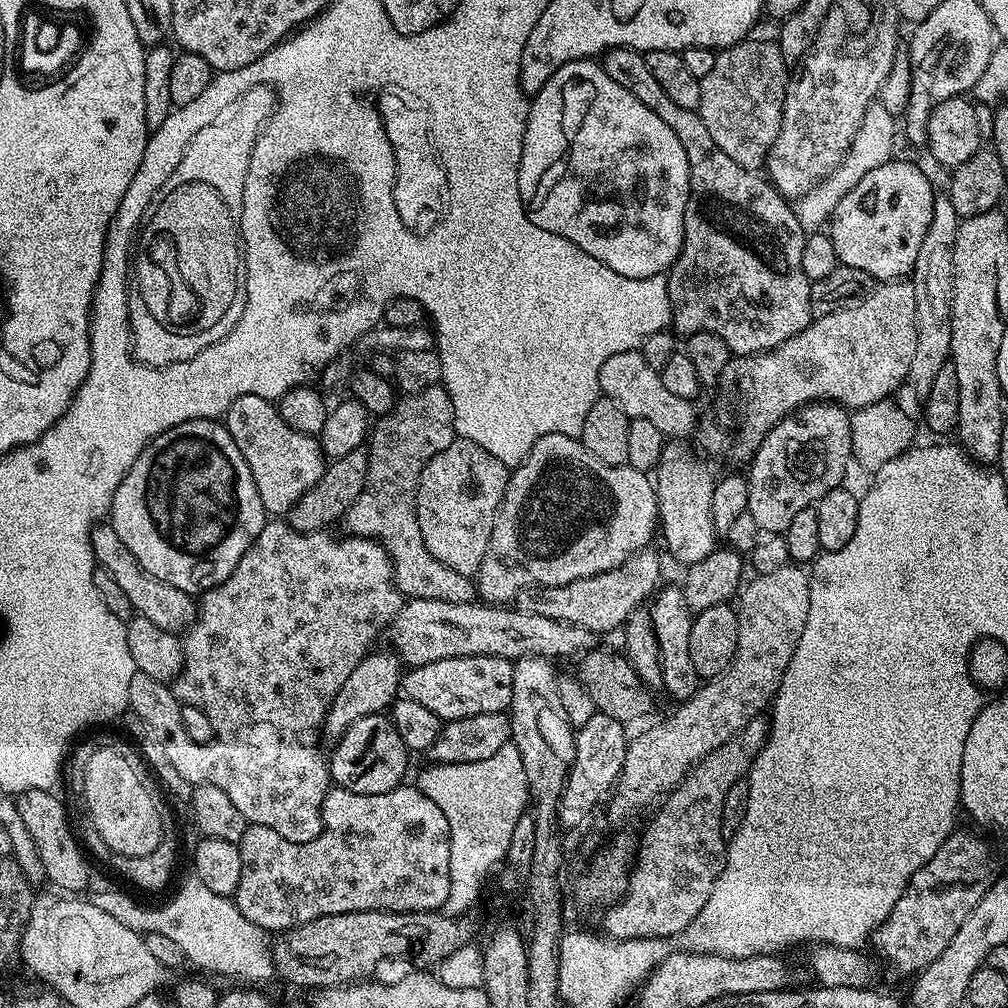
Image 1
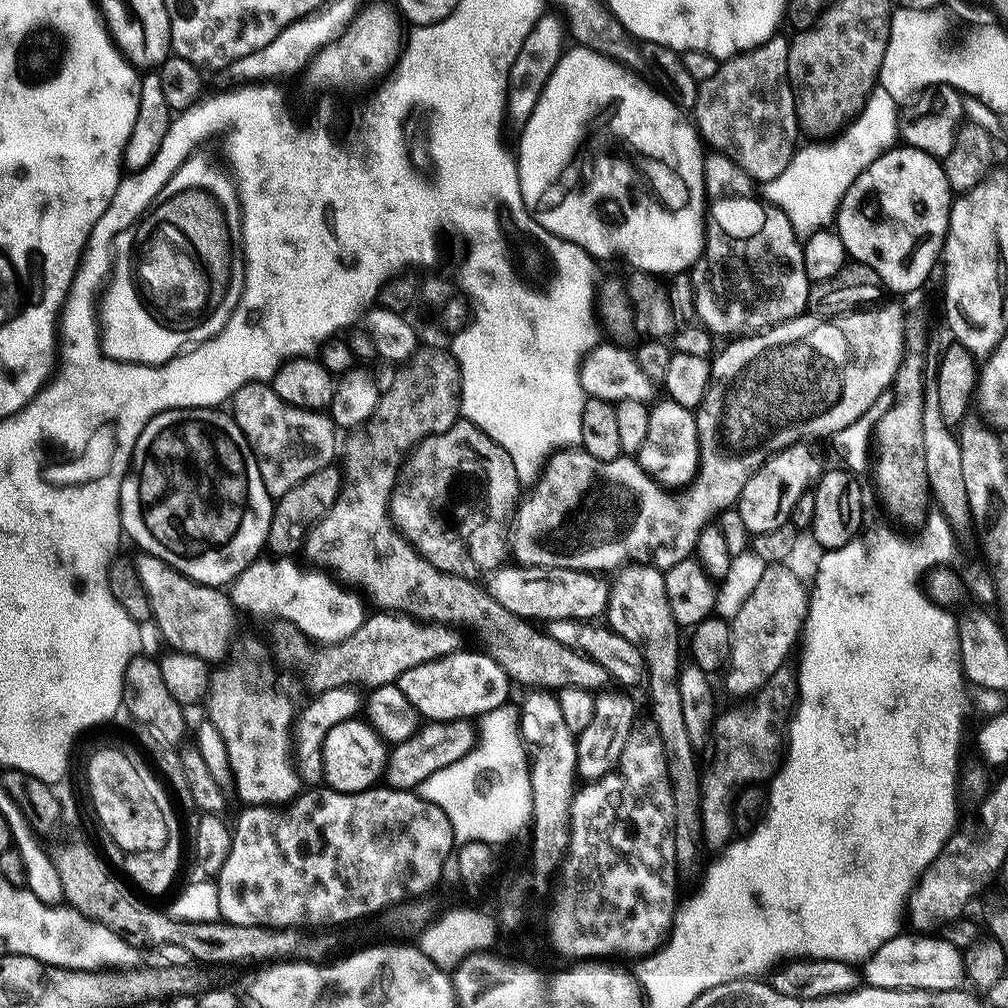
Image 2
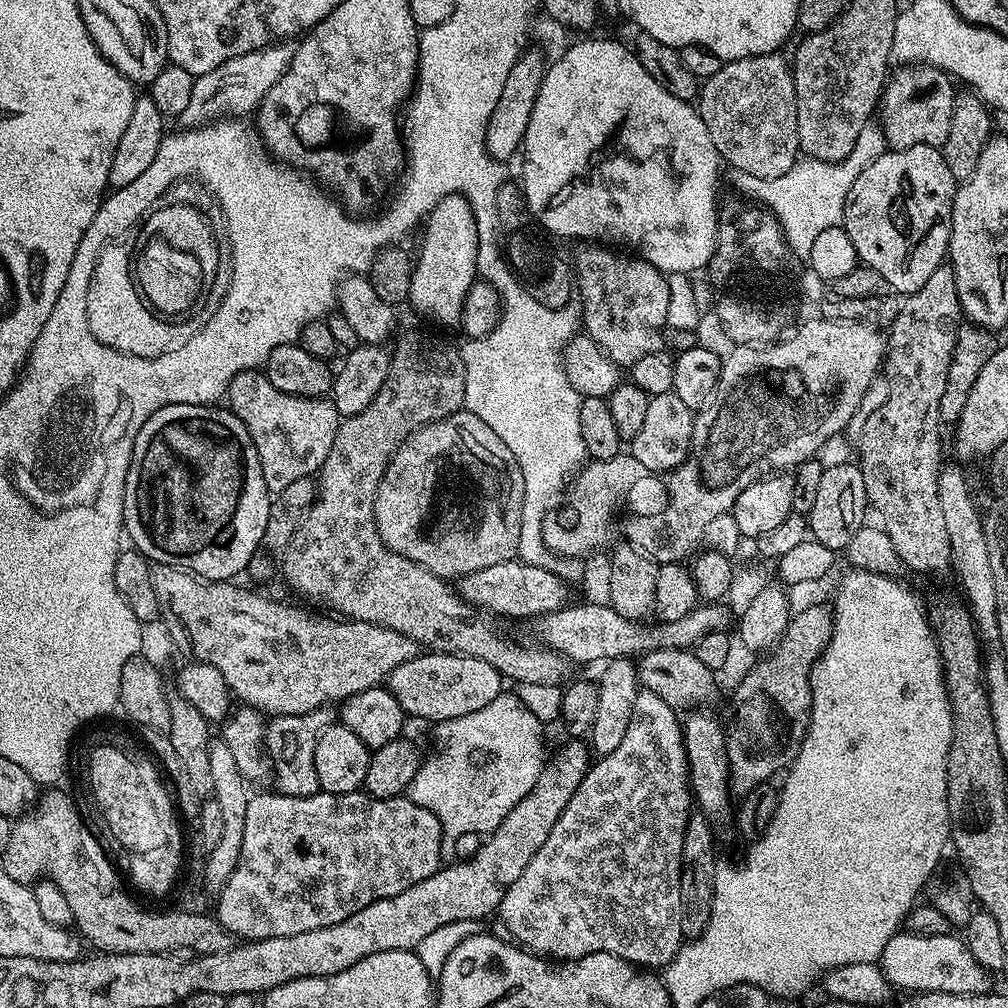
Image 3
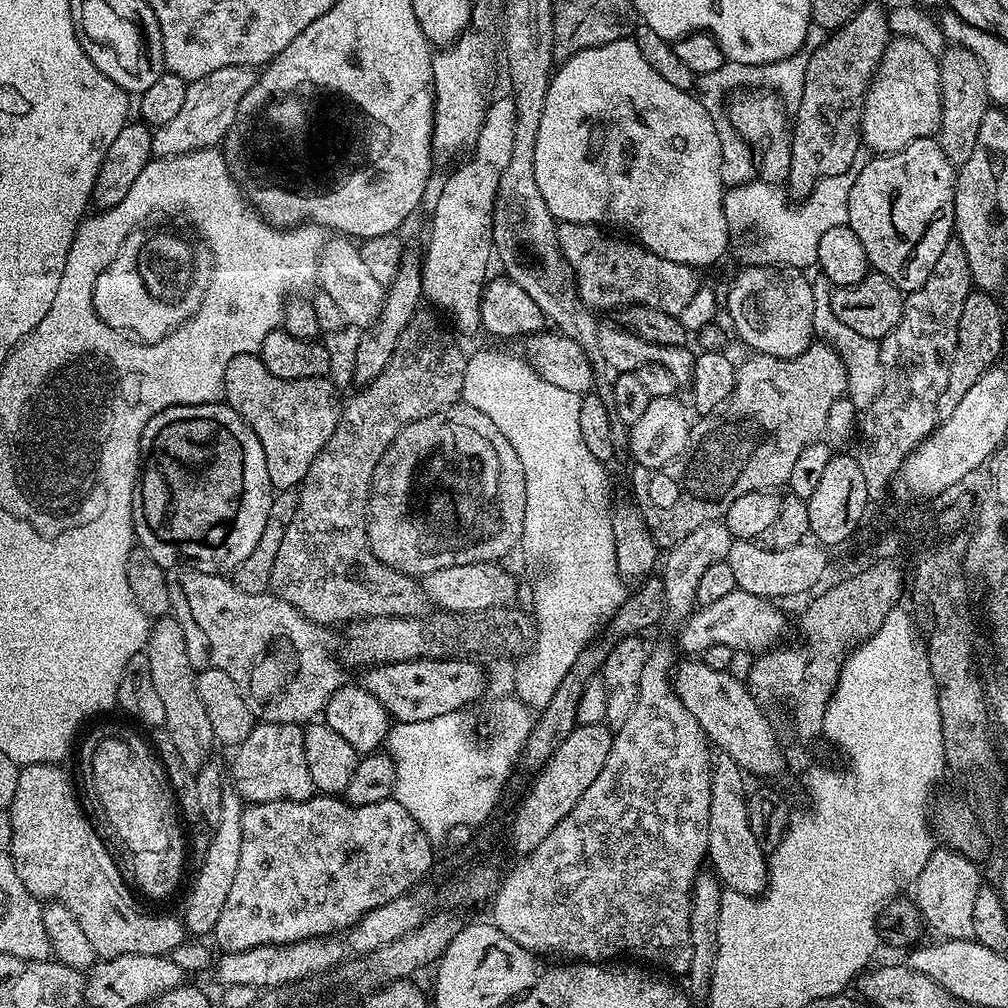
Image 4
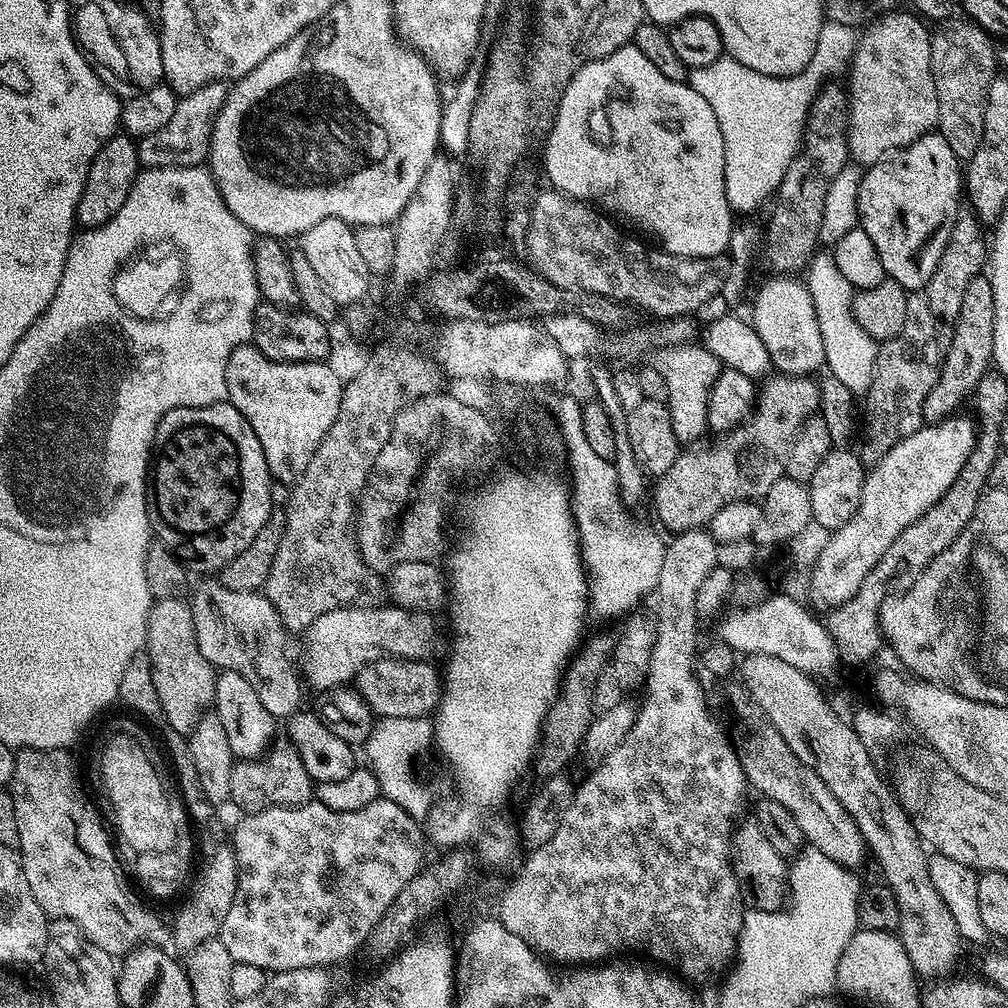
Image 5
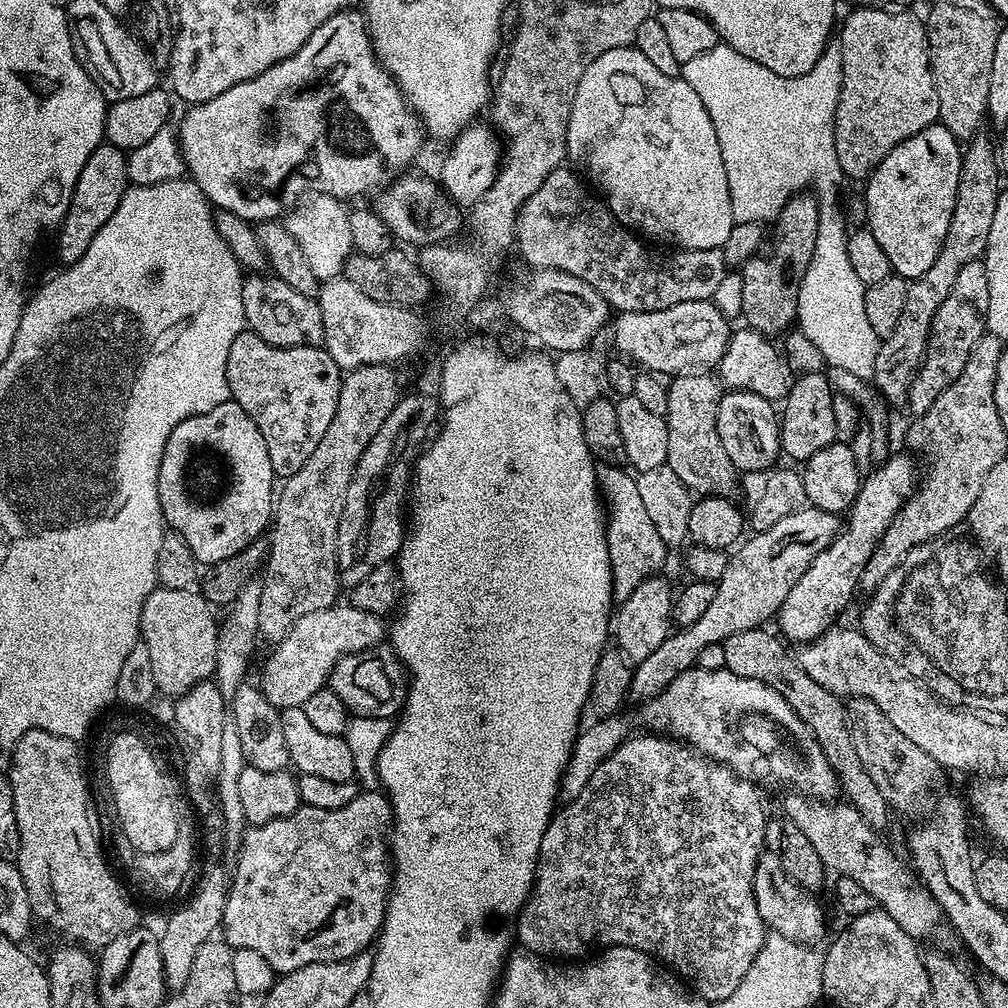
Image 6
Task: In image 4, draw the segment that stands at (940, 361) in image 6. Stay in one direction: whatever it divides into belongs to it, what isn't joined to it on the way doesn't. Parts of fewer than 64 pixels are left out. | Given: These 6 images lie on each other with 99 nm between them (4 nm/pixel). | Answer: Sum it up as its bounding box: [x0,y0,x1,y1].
[936,290,1004,417]

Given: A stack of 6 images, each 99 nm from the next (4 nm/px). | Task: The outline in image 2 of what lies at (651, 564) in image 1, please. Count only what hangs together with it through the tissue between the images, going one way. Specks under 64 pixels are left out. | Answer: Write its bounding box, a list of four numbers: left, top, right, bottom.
[486,567,610,622]

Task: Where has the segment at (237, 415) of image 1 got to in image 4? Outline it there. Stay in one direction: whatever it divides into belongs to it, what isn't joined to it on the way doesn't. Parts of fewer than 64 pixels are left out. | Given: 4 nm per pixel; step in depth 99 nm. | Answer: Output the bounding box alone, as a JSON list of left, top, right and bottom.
[222,354,342,489]

